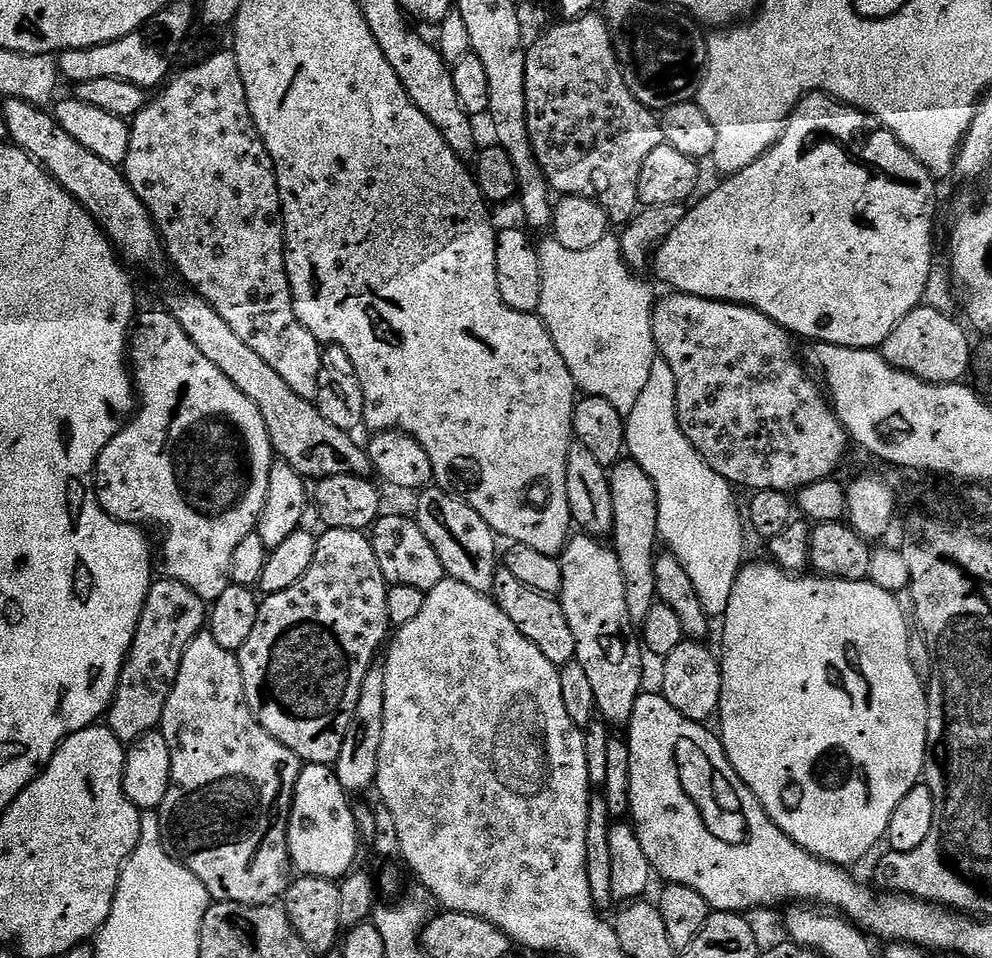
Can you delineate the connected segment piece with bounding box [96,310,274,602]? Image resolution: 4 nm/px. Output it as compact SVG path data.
M141 311L130 333L130 371L138 407L128 423L124 425L123 430L104 447L98 458L96 497L102 510L106 510L106 514L110 514L110 518L123 524L137 526L149 524L150 527L157 528L160 531L158 564L159 567L160 564L164 567L163 575L167 579L177 580L190 586L190 590L194 590L194 594L201 596L205 602L211 602L220 597L222 590L228 588L230 560L234 558L234 550L238 550L242 538L255 533L256 524L260 521L262 514L262 506L266 506L266 486L270 486L270 470L274 463L270 430L266 430L266 418L262 418L262 410L258 410L258 406L254 406L254 402L249 396L242 394L242 390L238 390L238 386L234 386L234 382L230 382L230 378L226 378L226 374L222 374L222 370L218 370L218 366L214 366L214 362L210 362L210 358L206 358L206 354L202 354L202 350L198 350L198 346L194 346L194 342L190 342L190 338L186 338L186 330L182 330L182 326L178 326L178 322L173 316L168 315L167 311L159 311Z

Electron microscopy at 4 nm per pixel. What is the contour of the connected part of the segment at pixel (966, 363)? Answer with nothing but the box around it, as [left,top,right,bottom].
[878,308,974,384]

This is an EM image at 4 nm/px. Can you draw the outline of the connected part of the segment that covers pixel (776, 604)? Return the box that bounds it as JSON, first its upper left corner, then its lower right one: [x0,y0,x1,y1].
[718,562,928,866]

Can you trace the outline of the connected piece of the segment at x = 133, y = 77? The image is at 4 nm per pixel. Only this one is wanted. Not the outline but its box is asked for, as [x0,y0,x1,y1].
[58,31,169,90]

